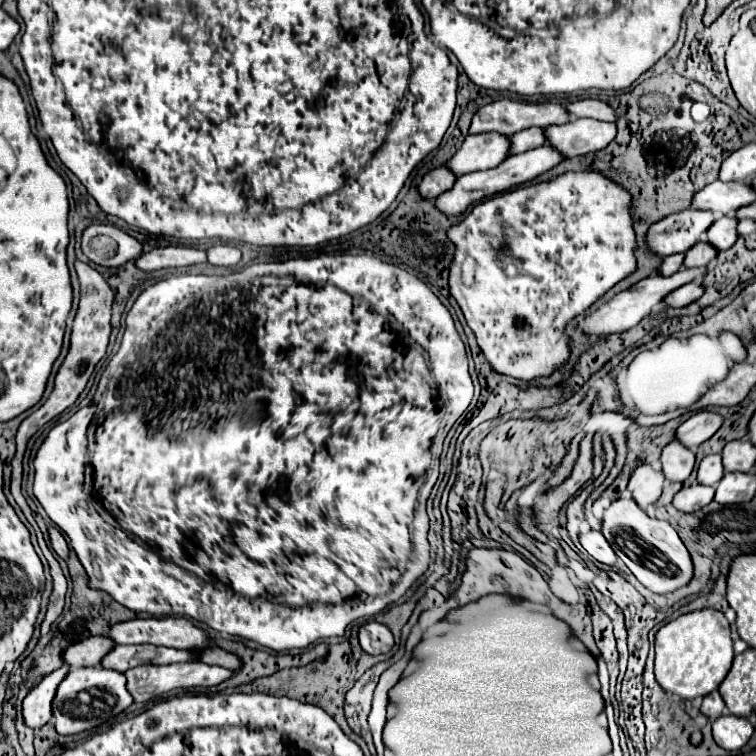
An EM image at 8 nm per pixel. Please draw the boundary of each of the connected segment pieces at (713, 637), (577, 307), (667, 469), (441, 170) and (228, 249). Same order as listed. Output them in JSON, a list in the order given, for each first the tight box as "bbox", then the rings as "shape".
[{"bbox":[655,608,733,700],"shape":[[[703,608],[695,610],[689,614],[683,614],[665,626],[659,628],[655,636],[655,676],[659,686],[665,692],[679,694],[683,700],[693,700],[695,696],[707,696],[709,692],[717,690],[719,684],[725,680],[729,668],[733,662],[733,640],[731,638],[731,628],[723,612],[713,610],[713,608]]]},{"bbox":[449,172,635,384],"shape":[[[567,172],[557,176],[551,182],[539,182],[523,188],[515,188],[509,192],[503,192],[495,198],[483,200],[481,204],[475,204],[475,208],[465,216],[465,220],[453,228],[449,228],[449,240],[455,244],[455,258],[451,264],[451,276],[449,276],[449,288],[451,296],[457,300],[461,306],[465,320],[469,328],[477,336],[477,344],[485,352],[485,358],[489,360],[491,368],[501,374],[509,374],[519,380],[519,384],[529,384],[537,380],[539,376],[549,376],[557,366],[565,364],[569,358],[569,338],[565,334],[565,326],[571,318],[587,310],[603,292],[607,292],[611,286],[615,286],[619,280],[629,276],[635,270],[635,232],[633,232],[633,218],[629,212],[631,196],[627,190],[611,182],[607,176],[601,172]]]},{"bbox":[661,440,695,482],"shape":[[[673,440],[663,448],[661,462],[663,474],[669,482],[685,482],[695,468],[695,454],[681,442]]]},{"bbox":[419,166,455,200],"shape":[[[439,166],[423,176],[423,180],[419,182],[419,194],[421,194],[421,198],[431,200],[431,198],[439,196],[441,192],[449,190],[453,186],[453,182],[455,182],[455,176],[445,166]]]},{"bbox":[207,244,241,266],"shape":[[[217,244],[207,250],[207,262],[213,266],[235,266],[241,260],[241,250],[231,244]]]}]

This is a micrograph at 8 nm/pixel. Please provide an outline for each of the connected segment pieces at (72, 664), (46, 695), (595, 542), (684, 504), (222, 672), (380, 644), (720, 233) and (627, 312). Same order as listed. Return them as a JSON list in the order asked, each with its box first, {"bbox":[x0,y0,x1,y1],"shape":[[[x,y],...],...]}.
[{"bbox":[63,636,115,668],"shape":[[[93,636],[81,642],[75,642],[65,648],[63,660],[69,668],[83,668],[83,666],[99,666],[101,658],[113,648],[115,644],[107,636]]]},{"bbox":[23,666,67,730],"shape":[[[67,666],[51,672],[25,696],[25,700],[23,700],[25,726],[39,730],[41,726],[45,726],[51,720],[51,702],[53,702],[57,684],[63,680],[65,674],[67,674]]]},{"bbox":[581,532,617,566],"shape":[[[589,532],[589,534],[581,536],[581,544],[597,562],[607,564],[607,566],[615,566],[617,554],[613,552],[613,548],[609,546],[609,542],[605,540],[605,536],[601,532]]]},{"bbox":[673,484,715,514],"shape":[[[693,484],[683,490],[679,490],[673,498],[673,506],[685,514],[693,514],[697,510],[703,510],[715,496],[715,488]]]},{"bbox":[125,662,231,702],"shape":[[[181,662],[181,664],[145,664],[137,666],[133,670],[125,672],[127,678],[127,690],[133,694],[135,702],[147,702],[149,698],[159,698],[165,692],[171,692],[175,688],[191,688],[191,686],[217,686],[223,680],[231,678],[231,670],[221,668],[221,666],[209,666],[201,662]]]},{"bbox":[359,622,393,654],"shape":[[[365,622],[359,626],[359,644],[367,654],[387,654],[393,646],[393,634],[379,622]]]},{"bbox":[707,216,737,252],"shape":[[[723,216],[715,220],[713,226],[709,226],[707,230],[707,242],[713,242],[713,246],[717,246],[717,252],[731,248],[737,240],[735,226],[737,226],[737,220],[733,216]]]},{"bbox":[579,268,705,336],"shape":[[[681,268],[671,276],[647,276],[643,280],[639,280],[637,284],[633,284],[631,288],[615,294],[607,304],[603,304],[601,308],[585,314],[585,318],[581,320],[579,328],[581,332],[589,334],[589,336],[601,336],[601,334],[613,334],[613,332],[627,332],[633,326],[637,326],[645,316],[649,316],[649,312],[653,310],[653,306],[657,306],[657,302],[661,302],[669,292],[673,292],[675,288],[691,282],[695,276],[701,276],[705,272],[705,268]]]}]

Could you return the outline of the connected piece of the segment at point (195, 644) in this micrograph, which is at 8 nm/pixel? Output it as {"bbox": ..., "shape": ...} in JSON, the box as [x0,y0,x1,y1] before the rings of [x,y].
{"bbox":[107,618,209,650],"shape":[[[135,618],[109,626],[107,636],[115,644],[153,644],[179,650],[209,646],[207,634],[185,618]]]}

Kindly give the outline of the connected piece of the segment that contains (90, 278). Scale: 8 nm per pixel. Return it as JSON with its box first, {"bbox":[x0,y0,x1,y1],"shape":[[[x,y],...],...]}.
{"bbox":[11,260,113,528],"shape":[[[75,260],[75,270],[77,270],[77,278],[79,278],[79,308],[77,308],[77,314],[75,314],[75,320],[73,320],[73,328],[71,328],[71,340],[69,340],[69,352],[67,352],[67,358],[63,360],[57,376],[55,376],[55,388],[49,396],[49,400],[37,410],[33,412],[31,416],[27,416],[19,430],[17,430],[17,454],[11,462],[13,466],[13,478],[11,478],[11,492],[17,500],[17,504],[21,506],[21,510],[25,512],[27,520],[31,522],[31,526],[35,528],[35,518],[31,514],[31,508],[25,500],[25,496],[21,494],[21,476],[23,476],[23,454],[25,454],[25,448],[27,448],[27,440],[49,420],[53,420],[57,414],[61,414],[67,406],[71,406],[79,394],[85,390],[97,362],[105,356],[105,350],[107,350],[107,344],[109,344],[109,334],[111,334],[111,304],[113,304],[113,290],[111,286],[105,282],[105,278],[95,270],[91,268],[89,264],[85,262],[79,262]]]}

